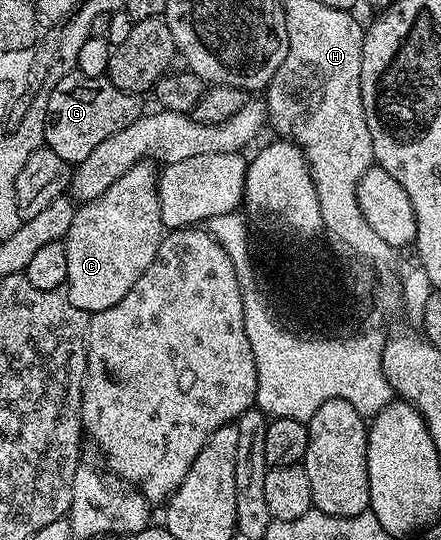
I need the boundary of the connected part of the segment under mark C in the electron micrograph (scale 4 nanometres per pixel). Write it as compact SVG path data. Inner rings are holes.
M143 161L122 174L101 197L81 204L65 237L68 277L64 294L81 311L111 308L128 293L144 269L155 259L164 238L157 170Z

